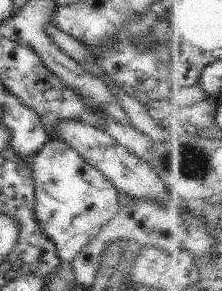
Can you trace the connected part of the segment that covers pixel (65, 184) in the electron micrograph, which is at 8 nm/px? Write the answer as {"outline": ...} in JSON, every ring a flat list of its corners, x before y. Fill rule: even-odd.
{"outline":[[52,139,33,158,31,172,35,189,34,216,39,229,56,245,57,253,62,264,71,260,89,243,96,238,100,229,118,212,119,190,90,163,87,163,64,140]]}

